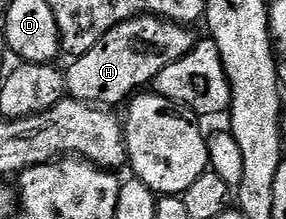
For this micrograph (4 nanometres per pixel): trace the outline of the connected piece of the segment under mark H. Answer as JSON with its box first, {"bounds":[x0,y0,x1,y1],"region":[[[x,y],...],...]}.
{"bounds":[64,16,195,110],"region":[[[136,16],[127,22],[119,22],[87,54],[76,57],[70,68],[64,69],[65,90],[72,99],[100,106],[106,110],[116,109],[116,104],[124,105],[141,88],[152,85],[160,72],[167,70],[171,62],[179,62],[195,43],[194,29],[174,20],[165,20],[161,16]]]}

